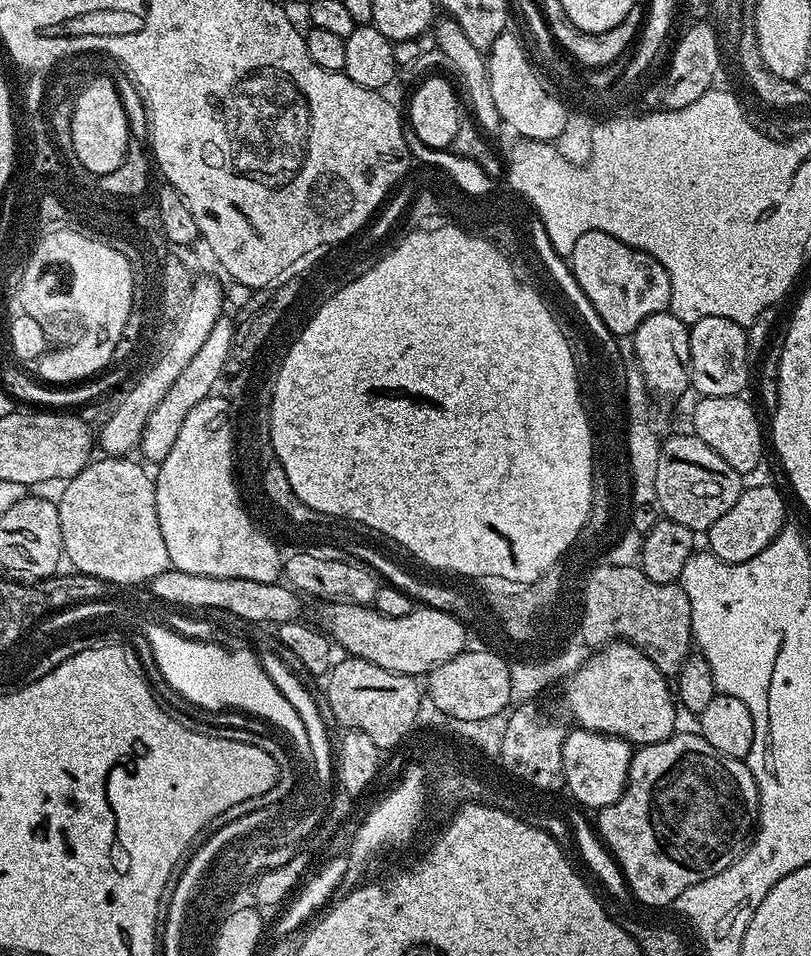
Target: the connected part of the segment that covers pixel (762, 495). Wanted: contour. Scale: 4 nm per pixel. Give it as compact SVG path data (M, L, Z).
M760 484L757 488L748 486L738 498L738 502L734 502L734 506L730 506L730 510L726 510L726 514L722 514L722 518L718 518L718 522L714 522L714 526L708 528L706 548L727 564L746 562L754 558L754 554L762 554L762 550L770 546L772 539L785 526L784 500L780 497L779 490L771 488L768 484Z

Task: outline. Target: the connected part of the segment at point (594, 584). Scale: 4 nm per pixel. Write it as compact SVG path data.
M639 566L599 568L588 585L584 632L593 644L616 635L644 652L665 677L672 678L688 660L694 644L690 598L679 583L650 582Z

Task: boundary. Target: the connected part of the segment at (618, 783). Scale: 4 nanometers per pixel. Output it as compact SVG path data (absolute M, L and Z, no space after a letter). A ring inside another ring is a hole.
M576 726L565 735L562 742L562 770L566 792L585 809L599 810L610 806L621 793L628 781L628 771L634 751L633 745L618 736L604 736Z

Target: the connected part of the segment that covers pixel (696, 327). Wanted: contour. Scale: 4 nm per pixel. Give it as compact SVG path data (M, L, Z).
M702 318L688 329L690 338L690 381L693 389L697 388L700 396L738 396L748 384L748 347L750 341L745 325L730 322L730 318Z

